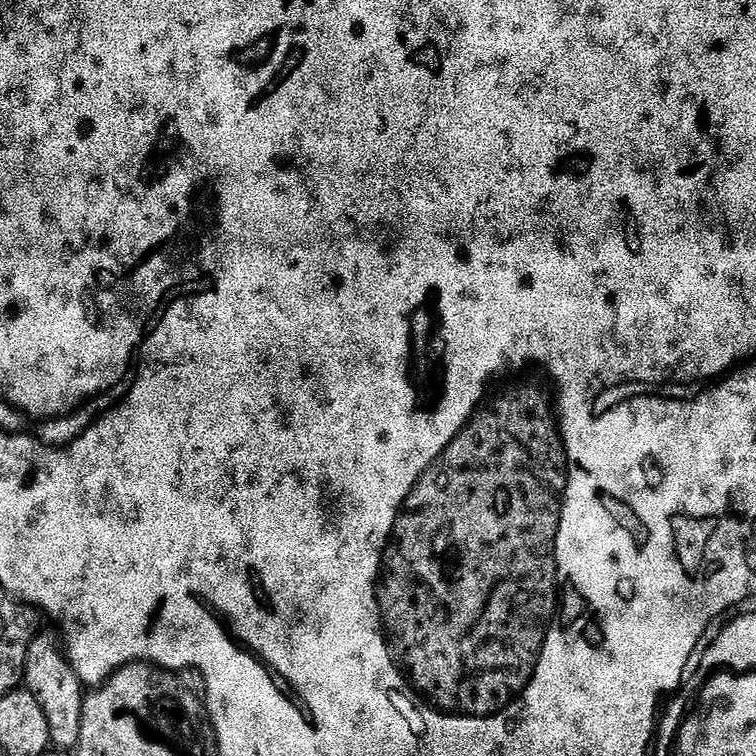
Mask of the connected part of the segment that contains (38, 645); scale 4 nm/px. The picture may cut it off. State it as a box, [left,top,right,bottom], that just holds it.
[23,631,86,750]

